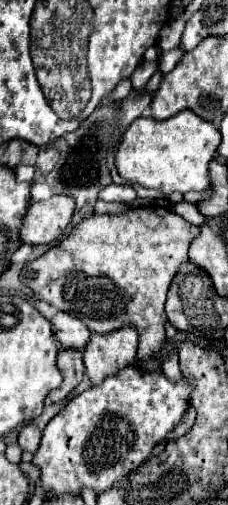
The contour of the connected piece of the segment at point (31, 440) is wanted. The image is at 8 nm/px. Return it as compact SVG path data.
M28 423L22 427L22 431L18 433L18 443L24 451L36 451L40 447L40 439L42 439L42 433L40 429L34 425L34 423Z

